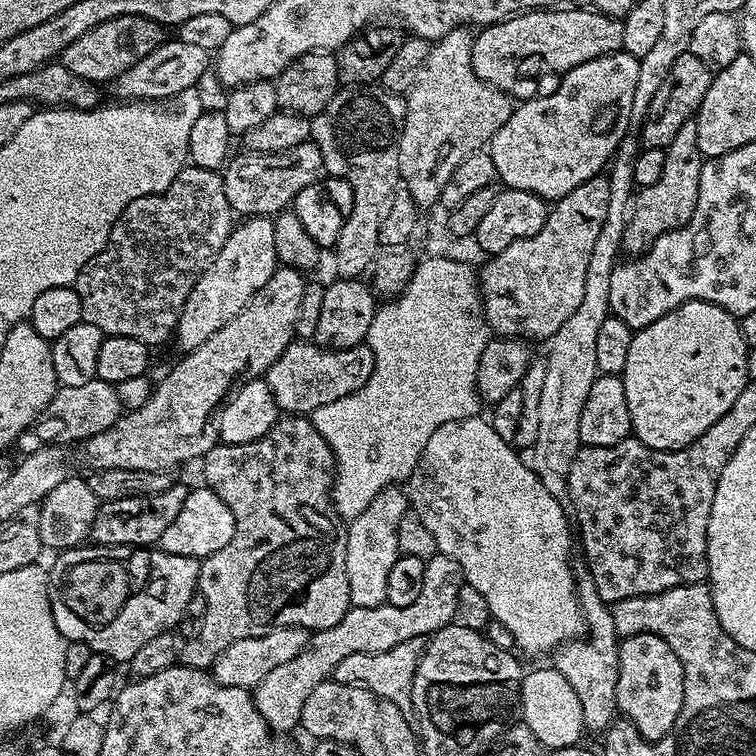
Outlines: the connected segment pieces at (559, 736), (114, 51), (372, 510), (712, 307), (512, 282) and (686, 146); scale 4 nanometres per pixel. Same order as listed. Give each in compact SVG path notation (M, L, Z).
M555 667L527 671L520 687L520 718L546 750L575 747L585 733L584 715L578 694Z
M123 16L110 18L110 22L102 22L102 26L94 26L94 30L86 30L82 38L70 42L66 50L58 57L58 62L70 74L83 80L90 80L97 86L113 82L130 66L134 66L139 59L146 57L158 45L166 40L165 25L156 20L141 16Z
M389 486L358 514L348 525L348 533L343 537L346 542L346 578L350 582L350 602L353 608L377 608L386 601L386 582L390 569L402 555L398 546L398 522L402 522L410 505L405 489Z
M705 300L686 302L670 314L658 318L658 322L639 329L630 342L622 373L626 386L626 406L630 406L632 436L646 446L663 452L690 446L690 442L706 434L706 430L710 430L710 426L714 426L714 422L718 422L718 418L722 418L730 406L734 406L738 394L742 394L749 382L746 370L748 350L748 343L742 338L739 319L725 308Z
M601 174L574 186L570 194L555 201L548 209L546 226L530 238L522 238L506 250L489 255L488 260L478 272L482 285L482 307L488 327L497 337L519 338L525 342L532 340L547 341L578 310L582 302L582 290L586 290L586 269L590 263L590 254L594 254L594 242L602 231L602 222L606 222L606 209L610 207L610 182L607 175Z
M695 119L688 120L686 126L678 130L674 142L670 142L664 153L666 166L662 169L662 178L658 178L654 186L639 189L634 196L634 207L628 218L622 245L623 251L632 258L645 252L662 234L686 226L698 202L698 178L702 178L702 166L706 158L698 150L698 126Z

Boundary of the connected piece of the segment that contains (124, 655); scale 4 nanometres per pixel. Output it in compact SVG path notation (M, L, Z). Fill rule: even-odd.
M110 544L65 548L48 573L54 626L68 642L82 642L114 662L131 662L150 638L175 629L200 583L200 560L161 552L159 547Z

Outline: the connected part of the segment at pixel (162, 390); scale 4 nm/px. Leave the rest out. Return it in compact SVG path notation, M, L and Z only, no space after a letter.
M277 267L270 282L266 282L266 286L262 286L262 290L258 290L258 294L250 298L242 314L230 318L230 322L226 322L226 326L222 326L218 334L206 338L206 342L202 342L198 350L183 353L179 357L181 360L169 370L168 377L153 387L146 406L138 406L138 410L133 412L124 412L120 420L110 426L110 430L102 430L102 434L94 434L89 440L83 441L84 460L89 464L89 469L168 472L175 464L184 464L187 460L199 461L204 457L219 441L220 426L214 417L237 381L263 377L268 368L274 366L274 362L278 362L278 358L282 358L284 351L296 340L298 305L302 302L305 283L305 273L296 268Z

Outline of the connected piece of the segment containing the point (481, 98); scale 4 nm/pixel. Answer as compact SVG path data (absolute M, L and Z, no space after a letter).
M462 27L450 30L450 34L435 41L414 86L406 94L398 166L403 187L410 190L414 202L421 206L439 201L442 186L454 174L458 162L466 154L481 151L502 130L514 107L511 96L482 82L473 70L473 39L473 33Z

